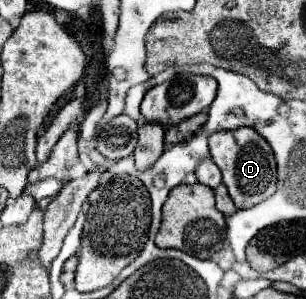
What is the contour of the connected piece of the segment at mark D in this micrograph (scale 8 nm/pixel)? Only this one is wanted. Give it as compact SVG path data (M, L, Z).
M241 126L235 130L221 130L209 136L209 150L213 162L223 172L223 182L229 190L237 208L251 208L275 192L277 182L277 164L273 150L265 138L261 138L253 128Z

